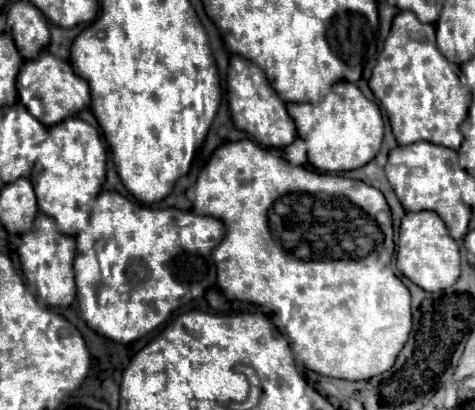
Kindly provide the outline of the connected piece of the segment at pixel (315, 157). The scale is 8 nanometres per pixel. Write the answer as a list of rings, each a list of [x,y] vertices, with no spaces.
[[[348,81],[336,83],[320,103],[286,103],[288,115],[294,119],[298,135],[308,145],[308,162],[315,170],[340,173],[364,167],[380,151],[384,123],[377,103],[362,95],[362,91]]]

